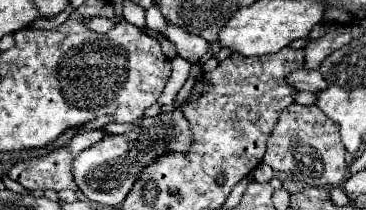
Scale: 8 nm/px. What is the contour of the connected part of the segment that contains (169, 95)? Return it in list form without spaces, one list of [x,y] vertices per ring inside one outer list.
[[[179,56],[171,60],[171,78],[159,98],[159,104],[173,104],[175,102],[177,92],[181,90],[181,86],[185,84],[185,80],[189,76],[189,68],[191,68],[191,64]]]

